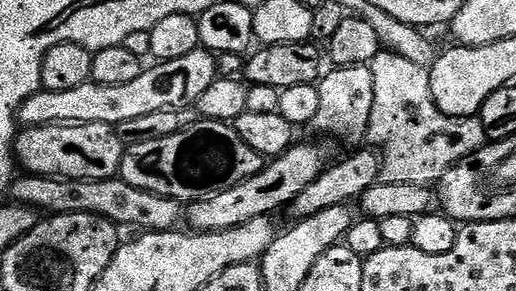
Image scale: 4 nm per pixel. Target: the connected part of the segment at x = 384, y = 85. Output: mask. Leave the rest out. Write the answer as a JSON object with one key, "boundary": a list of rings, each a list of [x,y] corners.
{"boundary":[[[382,49],[369,66],[373,73],[373,113],[369,113],[365,139],[381,156],[382,182],[422,187],[438,184],[449,168],[488,142],[483,123],[477,117],[449,117],[437,109],[428,68]]]}

